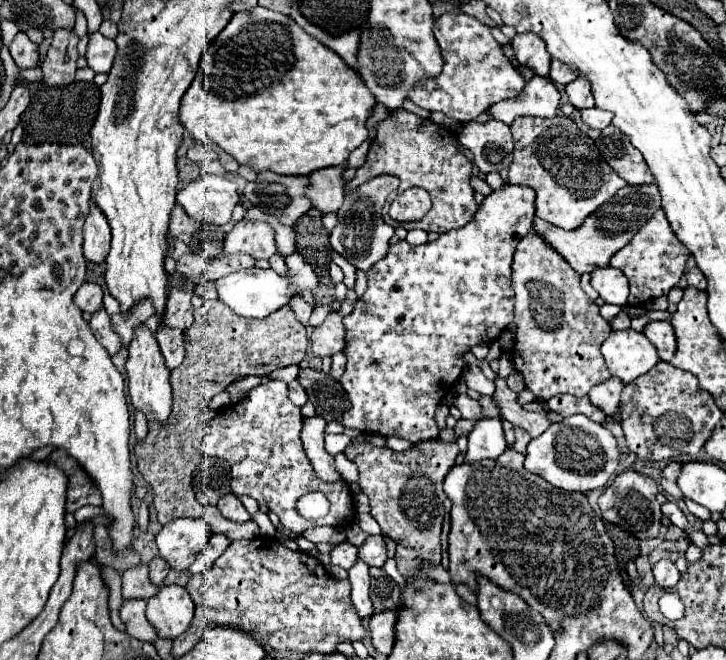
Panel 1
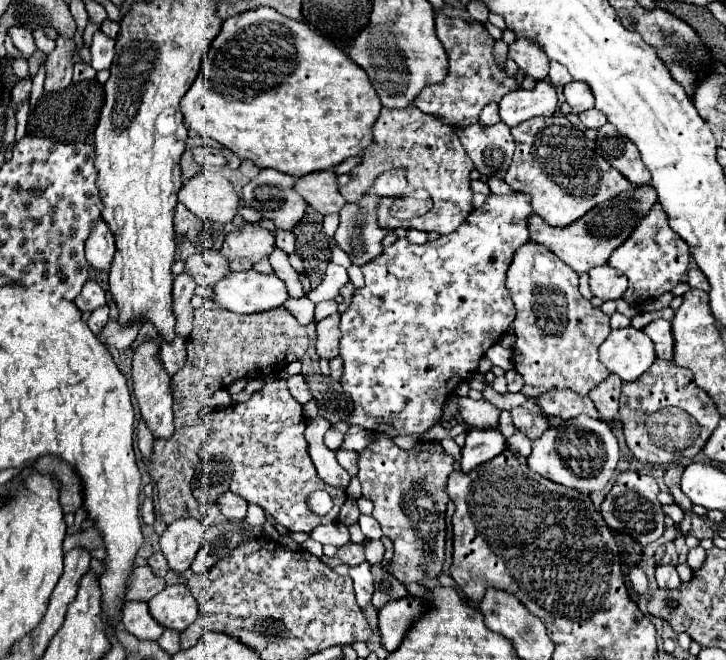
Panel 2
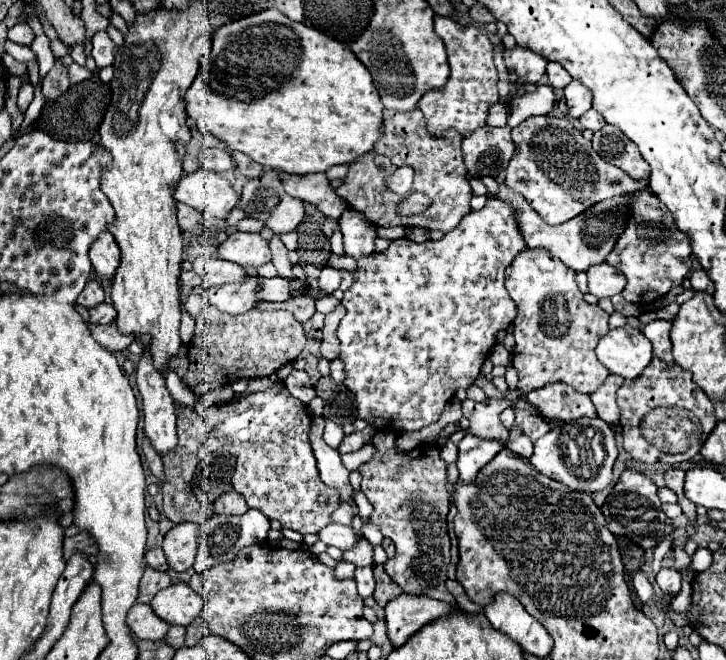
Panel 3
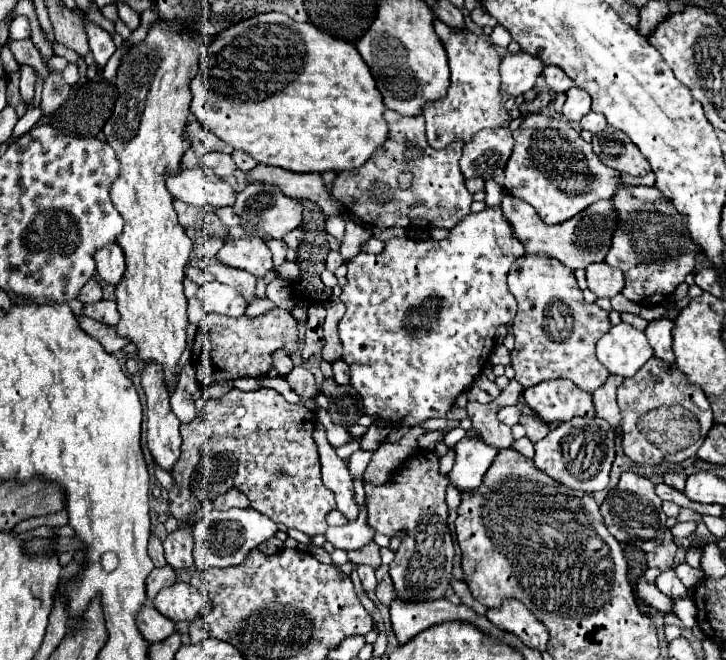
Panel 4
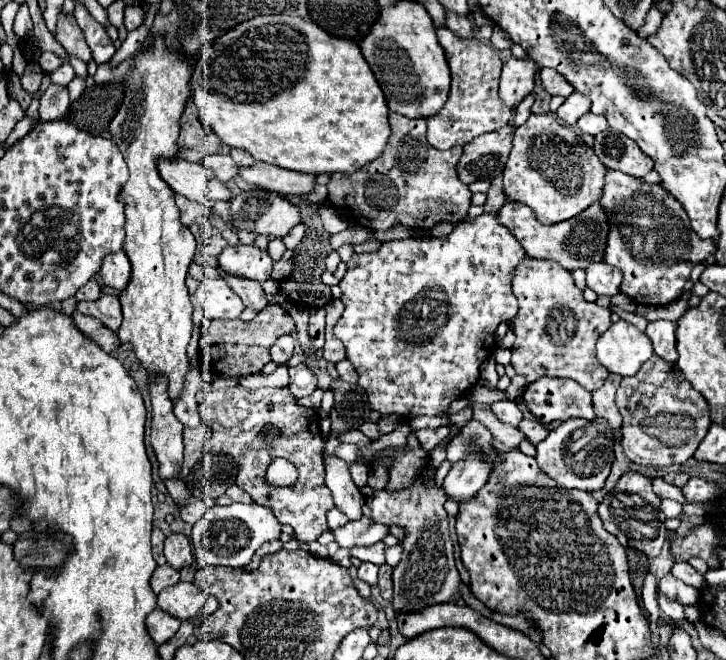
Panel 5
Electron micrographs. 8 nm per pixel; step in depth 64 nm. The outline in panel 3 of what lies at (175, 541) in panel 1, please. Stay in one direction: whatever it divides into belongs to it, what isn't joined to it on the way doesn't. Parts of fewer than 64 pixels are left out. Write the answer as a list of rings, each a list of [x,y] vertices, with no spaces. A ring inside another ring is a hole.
[[[186,522],[186,524],[176,524],[166,536],[162,550],[166,554],[166,560],[172,570],[184,572],[194,564],[194,554],[198,546],[198,524]]]

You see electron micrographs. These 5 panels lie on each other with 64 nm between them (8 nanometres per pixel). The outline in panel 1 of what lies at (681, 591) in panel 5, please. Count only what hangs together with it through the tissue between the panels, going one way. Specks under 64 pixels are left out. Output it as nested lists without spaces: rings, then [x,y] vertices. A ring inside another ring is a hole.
[[[658,560],[652,566],[652,572],[654,572],[656,584],[662,586],[662,588],[674,588],[678,584],[678,580],[680,580],[680,572],[676,570],[672,560]]]

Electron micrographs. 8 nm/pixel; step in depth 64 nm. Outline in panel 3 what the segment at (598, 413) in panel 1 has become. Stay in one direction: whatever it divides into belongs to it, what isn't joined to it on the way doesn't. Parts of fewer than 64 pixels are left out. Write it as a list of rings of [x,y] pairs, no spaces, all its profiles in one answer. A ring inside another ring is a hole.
[[[546,384],[542,390],[532,390],[524,396],[546,420],[570,422],[582,416],[594,418],[596,408],[586,394],[578,394],[572,386],[566,384]]]

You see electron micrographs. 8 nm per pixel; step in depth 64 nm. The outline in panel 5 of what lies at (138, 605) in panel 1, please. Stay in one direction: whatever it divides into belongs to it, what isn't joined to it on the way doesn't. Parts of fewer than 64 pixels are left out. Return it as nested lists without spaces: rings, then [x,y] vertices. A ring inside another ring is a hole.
[[[156,608],[152,614],[148,614],[146,618],[146,628],[152,636],[152,640],[156,644],[162,644],[162,642],[168,642],[180,628],[180,620],[162,612],[160,608]]]

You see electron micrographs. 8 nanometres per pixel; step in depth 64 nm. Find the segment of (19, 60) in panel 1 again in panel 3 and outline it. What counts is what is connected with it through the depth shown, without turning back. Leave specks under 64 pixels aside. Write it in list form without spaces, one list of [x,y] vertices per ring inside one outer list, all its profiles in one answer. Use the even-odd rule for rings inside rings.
[[[18,22],[18,24],[14,24],[14,26],[8,30],[8,38],[10,38],[12,42],[28,44],[28,46],[30,46],[34,34],[32,34],[32,30],[30,30],[30,26],[28,26],[26,22]]]

